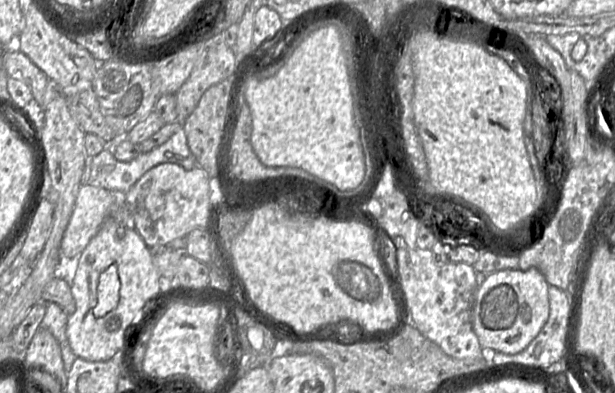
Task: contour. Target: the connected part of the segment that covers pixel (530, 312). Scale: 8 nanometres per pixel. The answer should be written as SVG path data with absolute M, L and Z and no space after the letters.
M535 267L528 270L505 269L489 274L475 294L472 308L472 326L482 348L482 357L493 362L495 352L517 354L523 351L539 334L549 316L548 283Z

